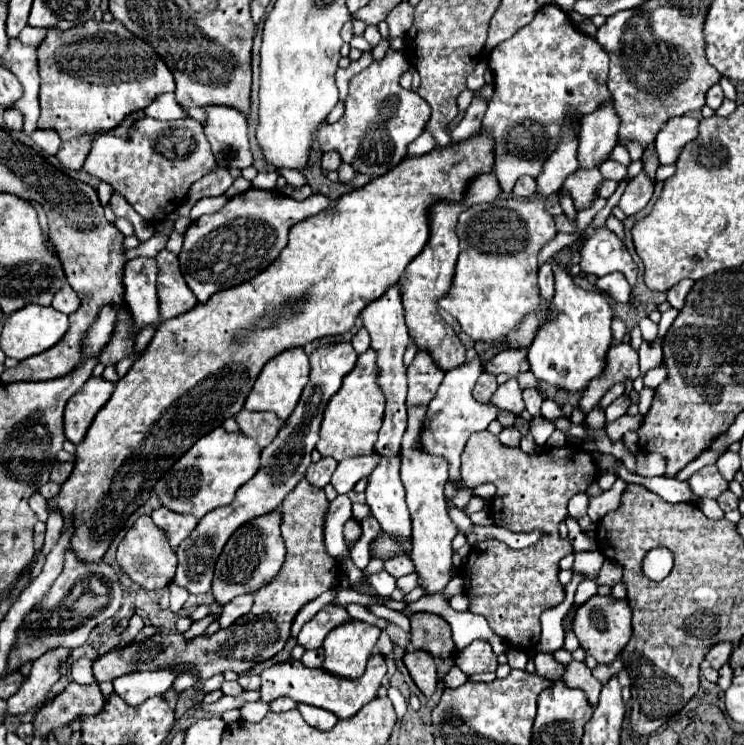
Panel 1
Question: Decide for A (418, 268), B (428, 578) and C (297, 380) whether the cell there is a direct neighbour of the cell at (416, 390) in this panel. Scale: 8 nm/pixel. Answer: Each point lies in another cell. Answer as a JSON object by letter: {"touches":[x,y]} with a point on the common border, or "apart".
{"A":{"touches":[432,360]},"B":{"touches":[416,405]},"C":"apart"}

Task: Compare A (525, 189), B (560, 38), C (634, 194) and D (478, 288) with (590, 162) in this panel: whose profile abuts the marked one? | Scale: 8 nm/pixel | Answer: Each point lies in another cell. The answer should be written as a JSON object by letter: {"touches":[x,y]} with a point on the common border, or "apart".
{"A":"apart","B":{"touches":[591,113]},"C":"apart","D":{"touches":[577,152]}}

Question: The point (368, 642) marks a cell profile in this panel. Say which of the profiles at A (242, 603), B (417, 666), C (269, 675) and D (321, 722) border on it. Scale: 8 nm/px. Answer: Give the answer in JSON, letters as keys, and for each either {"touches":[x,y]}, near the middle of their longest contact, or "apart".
{"A":"apart","B":"apart","C":{"touches":[347,677]},"D":"apart"}

